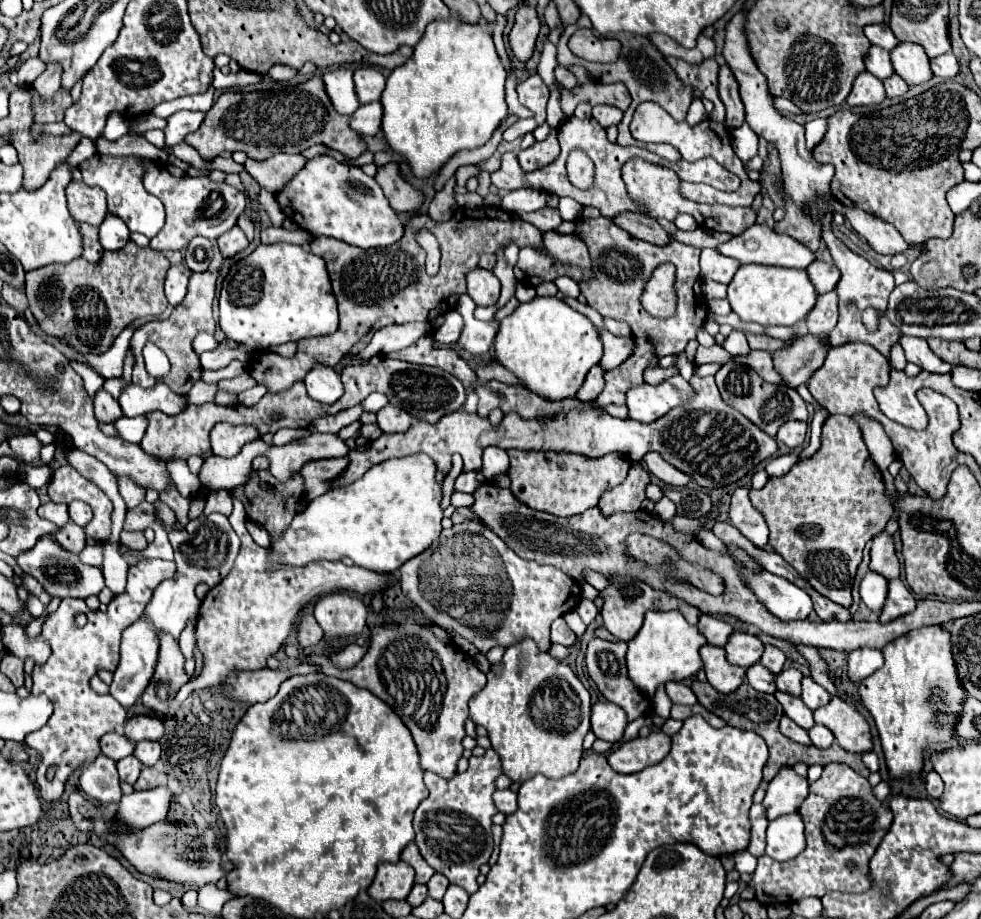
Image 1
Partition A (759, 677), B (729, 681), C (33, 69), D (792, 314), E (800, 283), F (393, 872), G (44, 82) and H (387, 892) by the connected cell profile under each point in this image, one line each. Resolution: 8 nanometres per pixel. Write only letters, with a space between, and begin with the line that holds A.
A
B
C
D E
F H
G

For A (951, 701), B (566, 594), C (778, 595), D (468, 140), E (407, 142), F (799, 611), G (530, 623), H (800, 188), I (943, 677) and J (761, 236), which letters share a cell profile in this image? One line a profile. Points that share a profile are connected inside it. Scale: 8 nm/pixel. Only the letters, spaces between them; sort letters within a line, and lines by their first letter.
A I
B G
C F
D E
H
J

